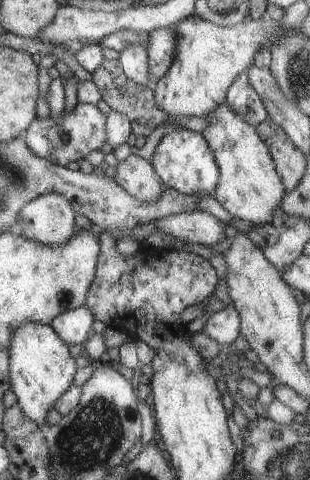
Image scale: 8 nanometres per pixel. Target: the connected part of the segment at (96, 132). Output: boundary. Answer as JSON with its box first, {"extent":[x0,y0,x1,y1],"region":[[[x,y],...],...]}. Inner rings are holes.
{"extent":[23,102,107,164],"region":[[[77,102],[71,111],[63,110],[61,119],[54,121],[51,116],[47,118],[36,117],[29,124],[26,131],[23,132],[23,138],[27,144],[27,148],[39,156],[39,158],[55,158],[55,160],[66,164],[71,160],[81,160],[93,150],[103,148],[103,144],[107,140],[106,136],[106,116],[93,103]],[[69,133],[69,140],[63,140],[62,134]]]}

